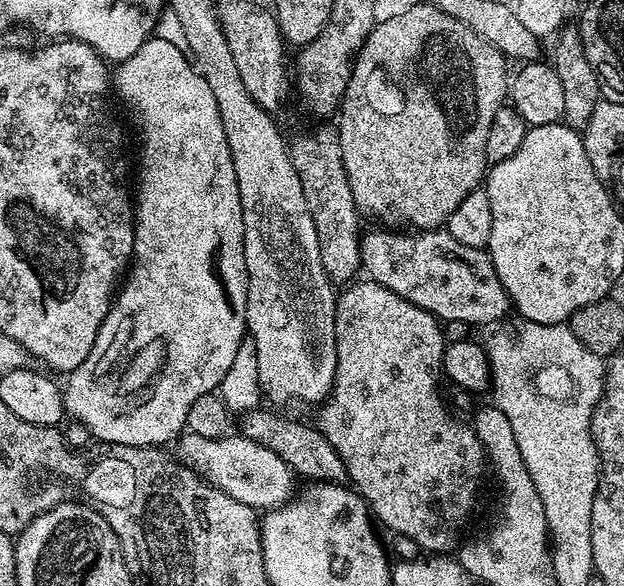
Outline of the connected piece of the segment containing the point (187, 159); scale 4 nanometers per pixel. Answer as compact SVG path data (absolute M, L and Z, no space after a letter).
M151 38L144 42L144 46L140 46L140 50L136 50L136 54L132 54L132 58L121 61L113 69L112 72L112 88L118 96L134 111L134 116L138 119L138 128L142 131L142 165L138 168L138 188L136 184L136 203L134 206L134 255L128 265L128 275L125 277L124 283L119 287L114 303L110 306L109 314L104 318L104 322L100 326L100 330L96 334L96 342L92 346L92 350L88 354L88 358L84 358L84 362L80 362L80 366L75 372L69 373L64 380L64 399L66 402L66 410L77 423L86 427L91 437L95 441L103 440L103 445L113 446L123 444L124 446L136 446L137 448L148 448L151 446L166 446L166 443L177 441L178 437L183 435L184 429L187 427L186 419L192 404L198 398L213 393L215 390L221 389L224 374L228 374L228 370L232 366L232 362L236 362L236 350L240 350L240 342L247 339L246 330L246 263L244 262L244 222L242 221L242 207L240 206L240 186L236 182L236 166L232 166L232 150L228 148L228 134L224 132L224 122L220 120L220 106L216 106L216 97L212 95L212 89L209 88L208 82L204 82L204 78L198 73L197 67L192 63L191 57L187 55L181 47L173 45L172 42L165 38Z

